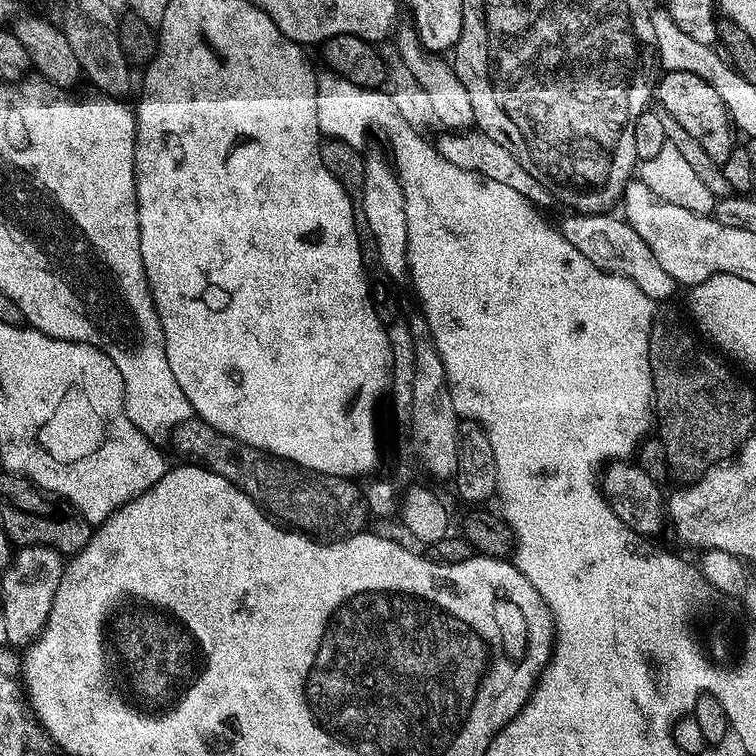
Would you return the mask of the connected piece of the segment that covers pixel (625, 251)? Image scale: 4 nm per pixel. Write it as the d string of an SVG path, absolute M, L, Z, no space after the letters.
M568 214L564 221L558 224L560 232L582 254L587 263L598 266L604 272L610 272L618 276L625 276L627 280L633 280L646 294L649 301L668 300L672 296L672 291L678 288L674 278L658 266L658 258L635 232L628 221L623 218L615 220L612 214Z

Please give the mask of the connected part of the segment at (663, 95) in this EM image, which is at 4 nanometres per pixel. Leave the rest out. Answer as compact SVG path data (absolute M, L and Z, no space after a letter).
M664 72L661 77L659 107L673 116L678 126L682 126L682 130L686 130L690 138L695 138L698 146L702 146L702 150L706 150L706 154L710 154L716 164L724 165L733 148L737 147L738 140L732 119L728 116L728 110L718 90L714 90L710 82L698 78L698 74Z

